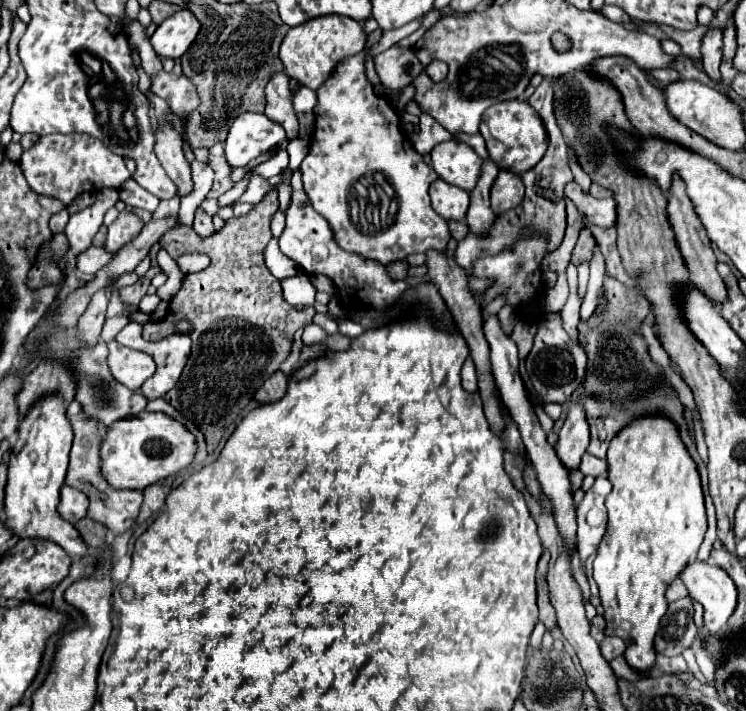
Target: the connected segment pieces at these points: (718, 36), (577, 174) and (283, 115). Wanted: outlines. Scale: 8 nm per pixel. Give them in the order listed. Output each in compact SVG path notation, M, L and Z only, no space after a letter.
M708 27L706 35L702 37L702 65L704 71L716 81L722 83L720 79L720 61L722 61L722 29L720 27Z
M570 151L570 155L572 155L572 161L570 161L572 165L570 165L570 167L572 167L572 173L574 173L574 181L582 187L582 191L584 191L584 193L588 193L588 191L590 191L592 181L590 181L590 177L580 169L580 165L576 163L576 159L574 159L574 153L572 153L572 151Z
M282 71L272 75L266 85L266 115L282 123L288 137L298 137L298 117L292 107L290 77Z

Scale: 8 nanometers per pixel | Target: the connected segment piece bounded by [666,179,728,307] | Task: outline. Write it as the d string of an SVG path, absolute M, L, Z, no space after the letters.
M672 179L672 187L668 189L666 193L668 197L668 207L666 207L666 215L668 215L668 221L670 221L670 227L676 235L676 245L682 253L682 259L688 267L688 273L690 273L690 283L700 289L700 293L704 293L708 299L712 299L712 303L716 307L720 307L720 303L724 303L724 299L728 297L728 291L724 287L724 281L722 277L718 275L716 271L716 257L712 253L712 247L710 247L710 239L692 207L692 201L688 199L686 195L686 187L684 187L684 181L682 179Z

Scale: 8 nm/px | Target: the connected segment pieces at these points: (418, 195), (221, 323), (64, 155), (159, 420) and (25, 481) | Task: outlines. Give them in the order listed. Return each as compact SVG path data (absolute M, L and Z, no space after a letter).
M366 51L342 61L318 89L314 141L300 165L304 191L314 209L330 223L336 243L346 251L376 259L382 265L404 259L408 253L424 253L428 249L444 251L450 239L448 223L430 207L428 197L428 187L438 175L422 161L422 155L400 129L400 117L390 101L374 93L364 73L364 55Z
M274 187L254 209L242 217L232 217L220 231L214 231L208 237L200 237L194 233L192 227L174 227L166 231L160 239L162 249L170 255L184 255L184 253L206 253L210 257L210 265L198 273L190 273L184 277L180 291L174 295L168 307L168 319L162 323L164 335L170 333L172 323L180 317L192 321L194 329L190 333L192 339L192 355L188 365L180 377L180 381L170 389L164 399L178 409L186 419L194 419L196 427L206 437L208 451L214 451L224 435L224 429L236 421L240 411L250 403L254 391L270 377L272 371L280 369L280 363L288 357L292 347L294 331L302 325L310 325L312 315L316 313L312 307L304 307L302 311L290 307L282 297L280 281L270 273L264 263L264 249L272 239L270 221L278 211L278 189Z
M82 133L40 137L28 151L22 153L20 169L32 191L38 195L56 197L64 205L70 205L84 191L94 193L106 187L118 189L130 177L130 171L120 155L112 153L104 143L100 143L100 139Z
M142 411L112 423L100 443L100 471L116 489L144 489L188 467L196 453L194 435L164 413Z
M46 395L32 405L18 427L18 441L10 453L8 485L6 485L6 525L18 537L38 537L60 545L70 557L86 557L88 545L80 539L76 527L56 511L60 487L64 485L68 453L72 445L72 425L66 417L66 403L60 395Z

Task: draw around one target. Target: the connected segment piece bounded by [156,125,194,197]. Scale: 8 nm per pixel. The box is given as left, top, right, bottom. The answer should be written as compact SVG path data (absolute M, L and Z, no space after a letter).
M170 125L158 127L156 157L158 157L160 165L164 167L166 175L176 183L176 189L178 189L176 195L178 197L190 195L194 189L190 163L186 161L186 157L182 153L182 137Z

